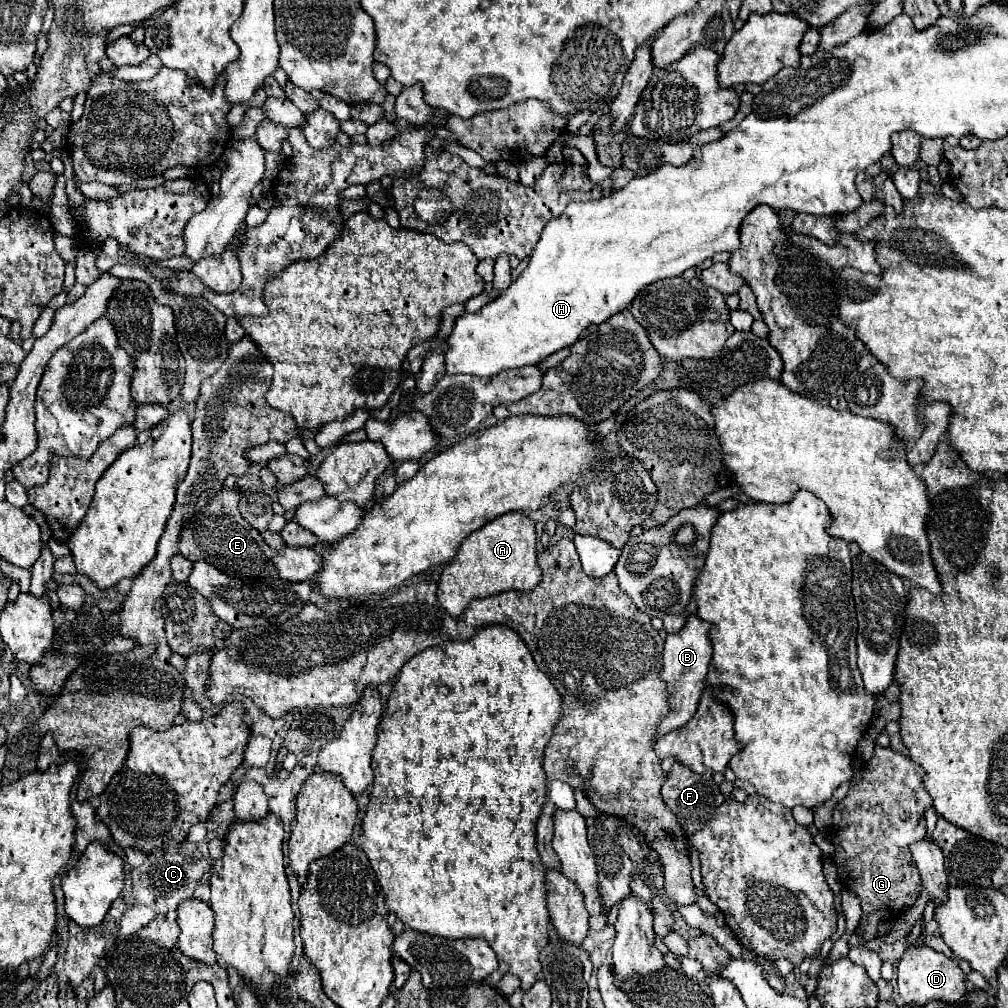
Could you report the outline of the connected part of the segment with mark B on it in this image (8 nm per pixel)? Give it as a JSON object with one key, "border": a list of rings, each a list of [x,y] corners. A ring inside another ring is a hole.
{"border":[[[695,614],[687,616],[685,626],[675,632],[669,634],[665,638],[665,650],[663,650],[663,670],[661,670],[661,678],[665,678],[667,686],[669,686],[669,716],[659,724],[659,736],[663,736],[663,732],[675,730],[685,726],[685,722],[691,720],[691,716],[697,710],[699,698],[705,690],[705,678],[707,678],[707,670],[709,670],[709,662],[711,662],[711,654],[713,654],[713,646],[711,646],[711,626],[705,624],[705,620],[697,618]]]}

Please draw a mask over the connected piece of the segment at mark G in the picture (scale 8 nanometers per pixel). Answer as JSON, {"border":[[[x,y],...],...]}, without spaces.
{"border":[[[875,746],[873,758],[865,764],[863,778],[859,782],[851,782],[847,796],[835,806],[833,810],[833,824],[831,824],[831,838],[833,838],[833,862],[837,866],[839,878],[845,888],[853,888],[853,892],[861,898],[861,922],[857,926],[859,936],[869,942],[877,938],[877,926],[881,920],[895,918],[899,912],[911,908],[921,892],[919,872],[913,864],[913,856],[909,844],[919,842],[925,838],[925,810],[931,808],[931,796],[923,786],[923,768],[917,766],[911,758],[895,752],[893,748]]]}

